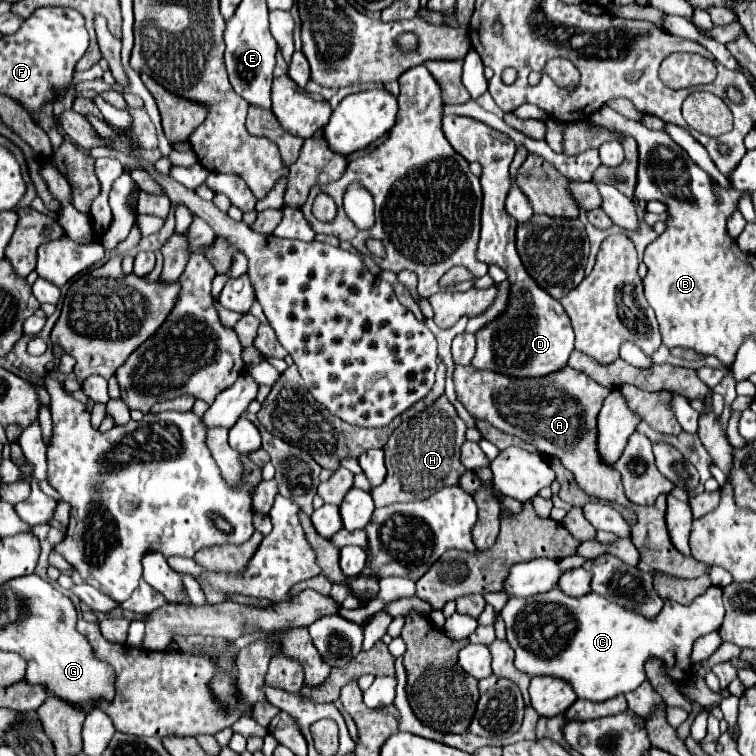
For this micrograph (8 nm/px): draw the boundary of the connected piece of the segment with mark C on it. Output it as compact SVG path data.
M717 586L697 596L689 606L667 600L663 610L651 620L595 592L569 598L559 588L553 588L539 596L509 598L501 614L507 624L507 640L515 650L515 666L521 672L563 678L575 688L579 698L603 702L639 688L647 680L645 662L649 658L661 660L671 680L687 680L693 674L691 650L695 640L723 624L725 608Z

